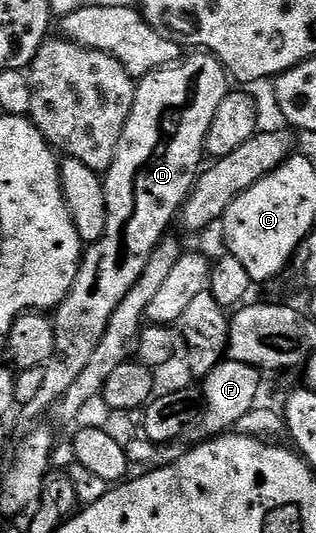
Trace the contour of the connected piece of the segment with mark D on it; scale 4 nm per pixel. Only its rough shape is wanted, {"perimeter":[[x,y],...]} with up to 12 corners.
{"perimeter":[[193,52],[136,83],[107,228],[52,315],[42,421],[189,199],[231,79]]}

